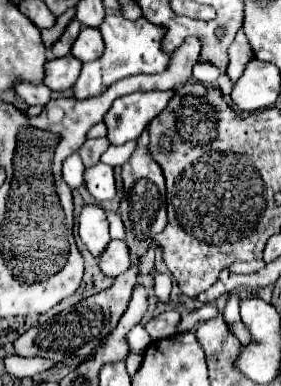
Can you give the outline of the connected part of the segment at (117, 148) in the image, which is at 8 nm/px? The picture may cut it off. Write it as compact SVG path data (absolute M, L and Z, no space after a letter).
M129 141L129 143L123 143L123 145L111 145L101 155L101 163L107 163L111 167L121 167L123 163L129 161L133 151L135 151L135 141Z

